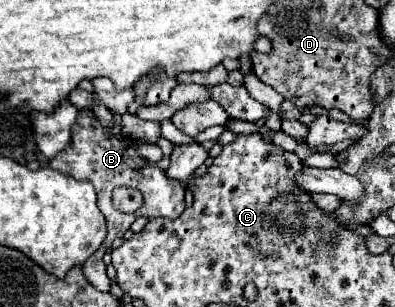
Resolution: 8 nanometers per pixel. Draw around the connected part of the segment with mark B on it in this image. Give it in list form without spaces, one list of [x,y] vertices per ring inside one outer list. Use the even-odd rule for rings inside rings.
[[[79,110],[77,116],[77,128],[73,128],[73,140],[71,146],[67,146],[65,150],[61,150],[53,160],[49,160],[49,168],[59,170],[63,174],[71,174],[77,180],[89,180],[95,186],[97,198],[99,198],[99,210],[103,212],[103,216],[107,218],[107,238],[101,244],[101,248],[83,264],[83,272],[85,278],[95,286],[95,288],[109,288],[111,280],[107,278],[105,272],[105,264],[103,264],[103,254],[107,252],[107,248],[113,244],[113,240],[123,238],[123,234],[129,230],[129,226],[139,218],[145,216],[147,220],[153,218],[177,218],[181,216],[181,212],[185,210],[185,188],[181,184],[177,184],[177,180],[169,180],[169,176],[165,176],[165,170],[161,170],[157,164],[147,162],[145,158],[139,156],[137,146],[131,146],[133,140],[127,134],[111,134],[111,128],[105,128],[93,114],[93,110]],[[119,186],[131,186],[137,188],[143,194],[145,204],[135,212],[135,214],[121,214],[113,210],[111,204],[111,192],[113,188]]]

